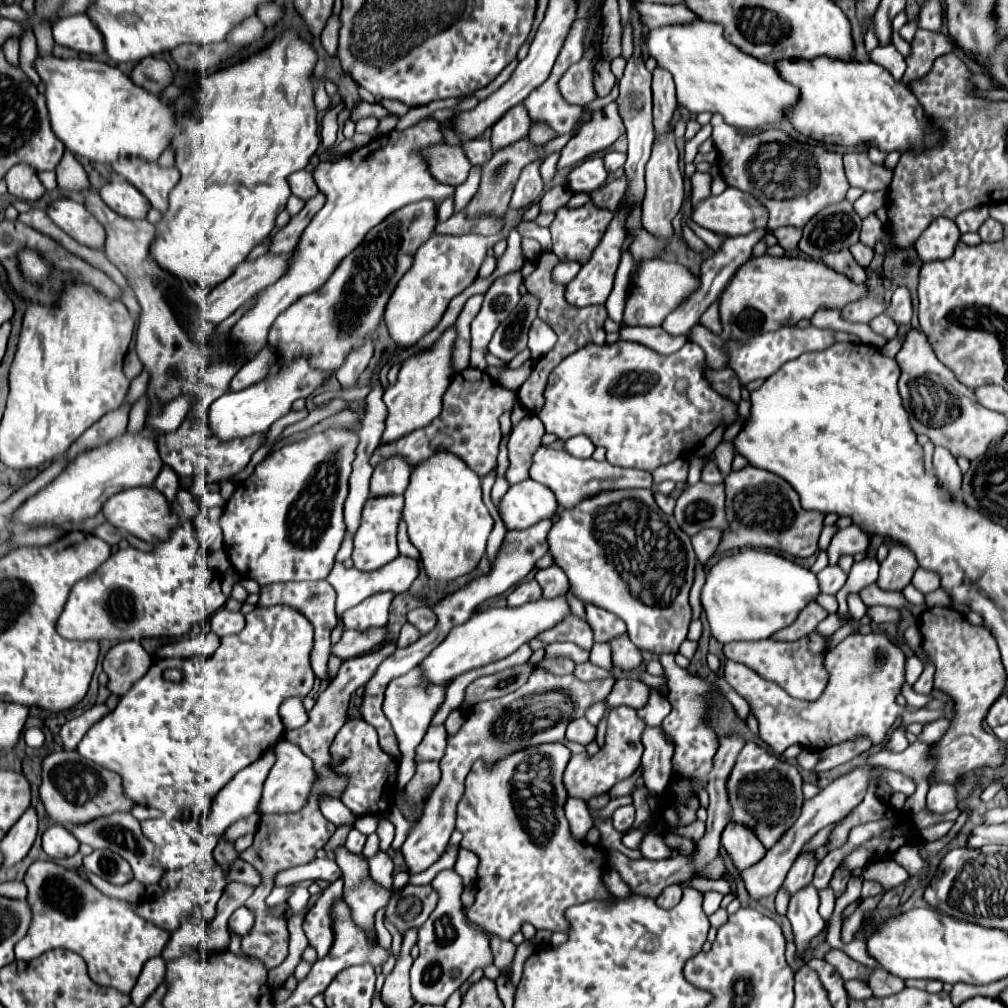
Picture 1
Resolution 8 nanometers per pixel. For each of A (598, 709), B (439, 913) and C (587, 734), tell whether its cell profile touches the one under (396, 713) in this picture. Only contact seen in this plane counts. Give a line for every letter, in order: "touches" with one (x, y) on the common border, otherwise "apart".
A: apart
B: apart
C: apart

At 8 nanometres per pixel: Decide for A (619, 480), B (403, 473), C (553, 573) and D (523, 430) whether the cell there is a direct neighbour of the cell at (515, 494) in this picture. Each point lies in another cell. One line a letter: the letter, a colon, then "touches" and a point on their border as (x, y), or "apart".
A: touches (547, 487)
B: apart
C: apart
D: touches (519, 482)

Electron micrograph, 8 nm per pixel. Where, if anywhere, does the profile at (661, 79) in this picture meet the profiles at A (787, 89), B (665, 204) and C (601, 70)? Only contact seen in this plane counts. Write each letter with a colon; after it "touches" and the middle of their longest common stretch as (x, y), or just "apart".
A: touches (672, 80)
B: touches (663, 132)
C: apart

